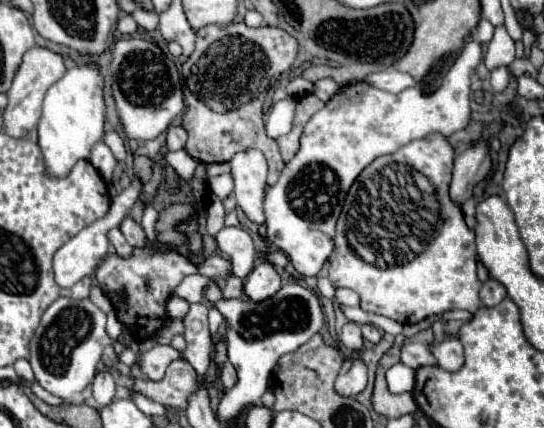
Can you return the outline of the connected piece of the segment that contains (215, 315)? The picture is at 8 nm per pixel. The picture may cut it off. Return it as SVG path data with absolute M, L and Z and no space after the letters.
M212 305L210 307L210 315L208 315L208 321L210 321L210 333L212 333L212 337L216 337L218 335L218 329L220 329L220 325L222 325L222 313Z

